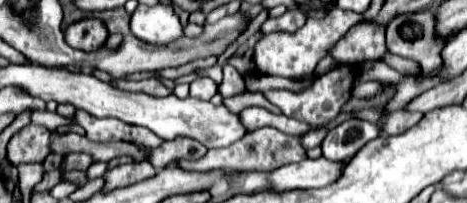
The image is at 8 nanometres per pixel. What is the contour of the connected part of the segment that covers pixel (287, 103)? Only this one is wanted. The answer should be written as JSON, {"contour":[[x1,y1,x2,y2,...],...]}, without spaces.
{"contour":[[336,65,332,71,320,75,314,85,310,85,308,89,304,91,298,91,298,93,292,93,292,91,266,91,266,99,270,103,274,103,286,117,294,117,298,121,304,121,308,125,322,125,322,123,328,123,332,121,342,105,350,99,350,93,352,93,352,79,356,75,356,65]]}

